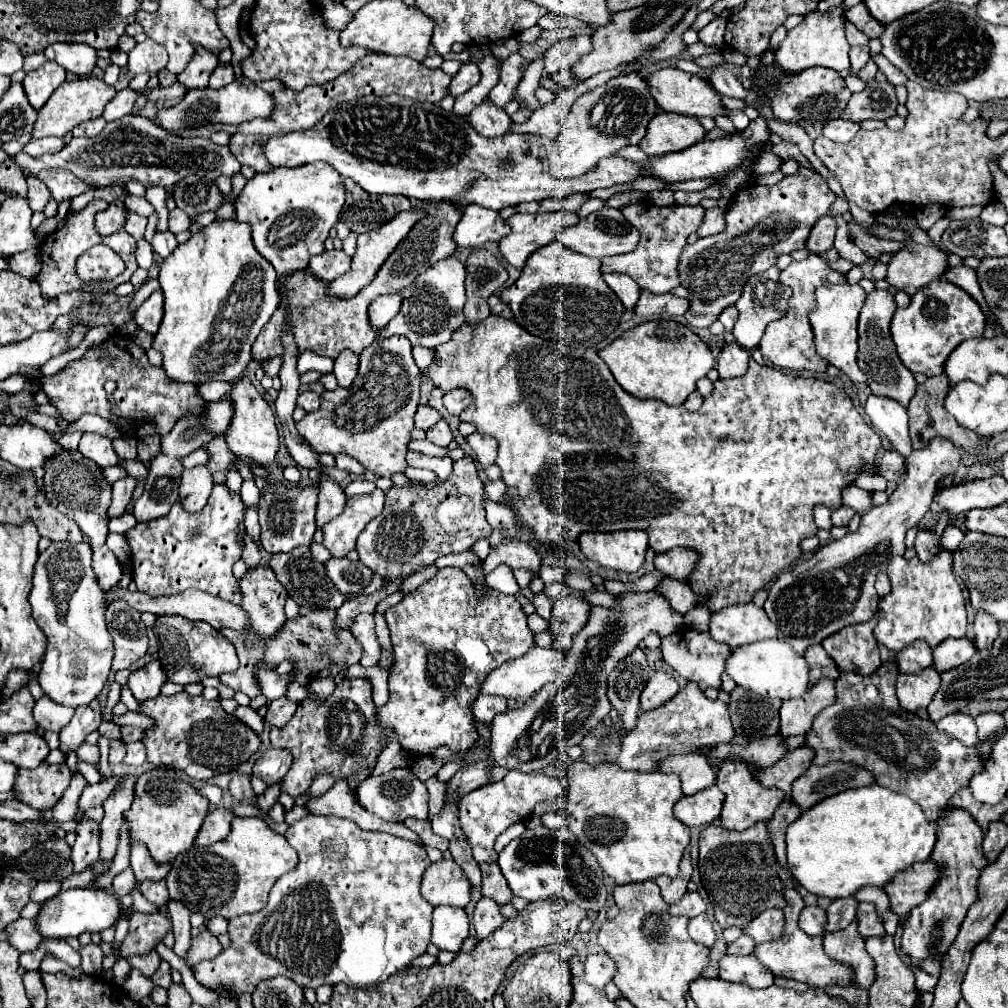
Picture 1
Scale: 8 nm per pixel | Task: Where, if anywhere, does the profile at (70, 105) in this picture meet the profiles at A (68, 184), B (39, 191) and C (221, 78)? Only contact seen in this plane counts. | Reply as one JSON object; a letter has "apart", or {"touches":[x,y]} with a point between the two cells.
{"A":"apart","B":"apart","C":"apart"}

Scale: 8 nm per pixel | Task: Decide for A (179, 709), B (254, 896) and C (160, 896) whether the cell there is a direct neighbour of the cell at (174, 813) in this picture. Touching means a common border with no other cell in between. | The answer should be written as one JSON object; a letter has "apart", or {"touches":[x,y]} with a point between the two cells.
{"A":{"touches":[172,768]},"B":{"touches":[181,852]},"C":"apart"}

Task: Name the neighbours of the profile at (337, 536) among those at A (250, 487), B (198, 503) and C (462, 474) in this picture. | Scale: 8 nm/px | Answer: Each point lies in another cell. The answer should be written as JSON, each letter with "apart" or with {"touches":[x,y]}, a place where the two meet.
{"A":"apart","B":"apart","C":{"touches":[371,520]}}

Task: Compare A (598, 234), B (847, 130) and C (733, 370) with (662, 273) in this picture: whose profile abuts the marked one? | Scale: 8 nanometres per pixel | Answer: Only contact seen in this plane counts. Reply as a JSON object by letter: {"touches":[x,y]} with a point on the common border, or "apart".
{"A":{"touches":[638,237]},"B":"apart","C":"apart"}

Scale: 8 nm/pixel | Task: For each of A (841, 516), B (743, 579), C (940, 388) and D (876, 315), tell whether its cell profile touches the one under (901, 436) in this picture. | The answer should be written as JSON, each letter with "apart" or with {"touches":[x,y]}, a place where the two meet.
{"A":"apart","B":{"touches":[871,426]},"C":{"touches":[908,428]},"D":{"touches":[891,399]}}

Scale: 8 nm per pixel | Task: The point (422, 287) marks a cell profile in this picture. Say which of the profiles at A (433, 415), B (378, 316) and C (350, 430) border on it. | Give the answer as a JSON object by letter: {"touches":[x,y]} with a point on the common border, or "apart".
{"A":"apart","B":{"touches":[399,309]},"C":{"touches":[404,336]}}

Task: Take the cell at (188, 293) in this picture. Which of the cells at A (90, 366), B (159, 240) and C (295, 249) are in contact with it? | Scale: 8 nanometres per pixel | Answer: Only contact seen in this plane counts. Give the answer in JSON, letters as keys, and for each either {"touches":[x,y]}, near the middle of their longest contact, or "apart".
{"A":{"touches":[176,380]},"B":{"touches":[172,251]},"C":{"touches":[257,249]}}

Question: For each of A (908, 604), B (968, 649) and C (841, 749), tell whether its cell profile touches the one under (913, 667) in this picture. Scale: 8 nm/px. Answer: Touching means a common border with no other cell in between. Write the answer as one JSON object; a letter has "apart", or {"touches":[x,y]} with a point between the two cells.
{"A":{"touches":[914,641]},"B":{"touches":[932,657]},"C":{"touches":[896,666]}}

